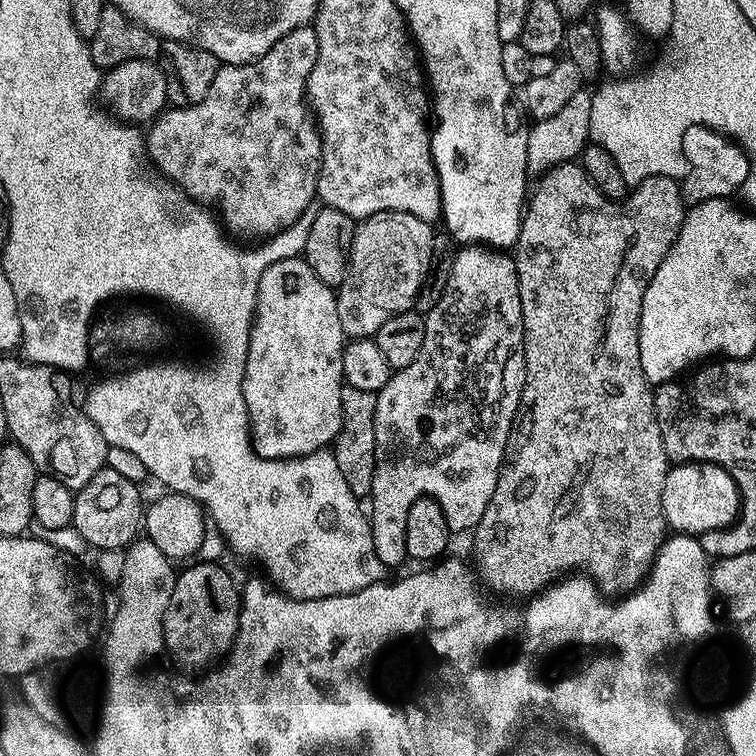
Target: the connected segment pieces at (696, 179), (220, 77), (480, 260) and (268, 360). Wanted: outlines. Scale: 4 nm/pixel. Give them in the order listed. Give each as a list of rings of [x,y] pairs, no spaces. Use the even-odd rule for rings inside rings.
[[[701,124],[690,126],[678,137],[680,152],[688,163],[688,173],[682,179],[682,195],[689,205],[707,200],[732,198],[743,189],[748,177],[748,154],[737,141],[723,132],[716,132]]]
[[[305,26],[298,30],[292,30],[290,34],[286,34],[286,38],[274,42],[274,46],[270,50],[266,50],[266,54],[262,54],[262,58],[251,60],[249,64],[226,64],[217,67],[214,82],[210,82],[210,94],[206,94],[206,98],[202,102],[192,104],[188,108],[169,107],[151,121],[150,127],[147,129],[149,132],[146,132],[146,156],[151,167],[163,179],[175,185],[189,200],[195,200],[197,204],[209,210],[215,210],[229,233],[237,232],[240,236],[267,238],[276,232],[283,232],[307,208],[313,207],[314,201],[317,199],[316,186],[315,183],[310,182],[310,177],[315,178],[320,172],[320,134],[319,131],[314,130],[310,123],[309,113],[306,111],[308,75],[317,58],[318,38],[315,27]]]
[[[464,246],[459,249],[455,255],[451,257],[452,265],[448,268],[448,281],[444,284],[444,289],[440,292],[440,297],[436,300],[436,305],[424,316],[424,351],[420,353],[418,358],[414,358],[414,362],[410,362],[410,366],[405,368],[397,368],[393,371],[391,378],[386,382],[386,386],[382,386],[382,390],[376,393],[376,409],[374,410],[374,442],[376,443],[376,473],[372,479],[372,490],[370,493],[370,501],[372,500],[372,512],[370,508],[370,523],[372,525],[372,541],[374,542],[374,550],[378,554],[378,558],[384,563],[385,569],[392,570],[400,563],[406,560],[406,514],[410,510],[410,506],[414,502],[418,502],[423,496],[428,496],[432,500],[438,502],[438,506],[442,506],[442,514],[448,523],[449,533],[456,532],[471,533],[476,527],[476,523],[482,518],[482,514],[486,514],[486,506],[490,506],[490,498],[494,494],[494,490],[498,484],[500,477],[500,467],[505,462],[506,453],[508,451],[508,438],[510,429],[514,423],[514,417],[517,415],[520,407],[520,389],[522,387],[522,377],[524,375],[524,323],[522,322],[522,302],[520,301],[520,283],[516,277],[516,262],[511,255],[503,254],[501,251],[493,250],[487,246]]]
[[[295,256],[286,258],[282,262],[274,262],[262,274],[258,282],[258,294],[256,295],[256,314],[252,318],[252,329],[248,339],[248,353],[244,363],[244,381],[242,382],[242,394],[248,411],[248,426],[252,437],[252,448],[263,460],[292,460],[296,456],[305,456],[311,452],[327,449],[335,441],[342,426],[342,390],[345,388],[344,371],[342,370],[342,354],[346,337],[338,322],[338,310],[336,309],[336,292],[314,274],[314,270],[308,261]]]

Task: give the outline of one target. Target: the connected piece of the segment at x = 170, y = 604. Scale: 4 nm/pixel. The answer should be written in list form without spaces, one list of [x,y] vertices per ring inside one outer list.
[[[196,562],[196,565],[194,565],[193,568],[186,569],[185,572],[177,578],[176,585],[172,588],[172,593],[169,591],[166,596],[166,607],[163,609],[165,612],[162,612],[162,620],[164,616],[164,644],[170,651],[172,651],[173,658],[176,659],[178,663],[185,664],[188,668],[200,668],[203,664],[212,666],[221,658],[227,657],[228,653],[232,651],[232,646],[236,642],[236,634],[240,630],[240,605],[242,603],[242,592],[238,587],[238,584],[235,584],[235,582],[232,581],[231,574],[228,573],[226,569],[219,568],[220,566],[221,565],[216,562]]]

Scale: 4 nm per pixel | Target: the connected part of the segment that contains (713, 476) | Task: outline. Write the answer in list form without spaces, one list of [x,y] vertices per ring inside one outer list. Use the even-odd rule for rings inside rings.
[[[676,462],[669,467],[666,482],[662,486],[662,510],[664,523],[673,533],[699,538],[703,532],[713,532],[736,523],[740,515],[740,491],[736,488],[732,475],[717,464]]]

